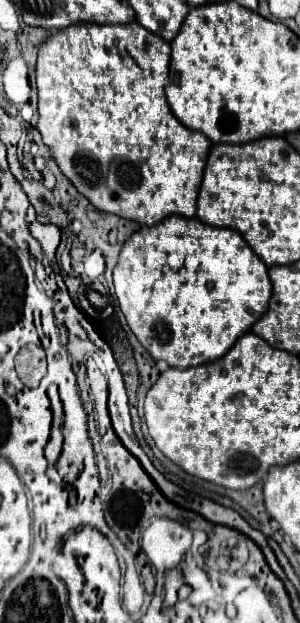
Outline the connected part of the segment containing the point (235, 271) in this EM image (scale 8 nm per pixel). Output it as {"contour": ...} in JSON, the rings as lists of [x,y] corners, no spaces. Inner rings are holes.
{"contour":[[[170,215],[158,225],[142,227],[124,243],[114,269],[114,289],[128,327],[142,347],[152,359],[162,359],[176,369],[188,369],[224,357],[228,349],[268,311],[272,295],[268,267],[248,243],[244,243],[244,237],[238,231],[218,229],[180,215]]]}

